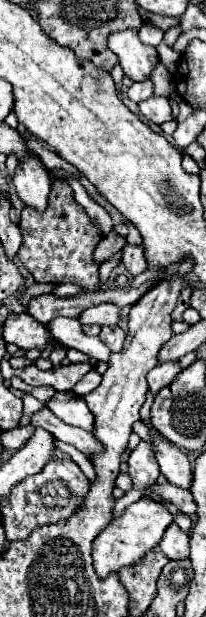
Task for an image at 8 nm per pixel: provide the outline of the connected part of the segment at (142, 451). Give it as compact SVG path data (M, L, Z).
M140 440L140 444L134 448L134 452L130 454L128 460L130 466L130 478L132 478L132 490L126 492L122 498L116 500L114 506L114 516L122 514L126 506L134 504L136 500L140 500L144 496L144 492L156 484L158 476L160 476L160 468L156 464L154 452L150 448L150 444L146 440Z

